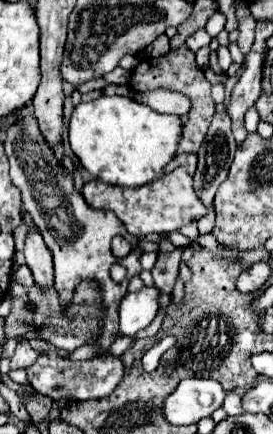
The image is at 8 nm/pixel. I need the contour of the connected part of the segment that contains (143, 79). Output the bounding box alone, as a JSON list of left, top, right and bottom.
[129,45,215,155]

